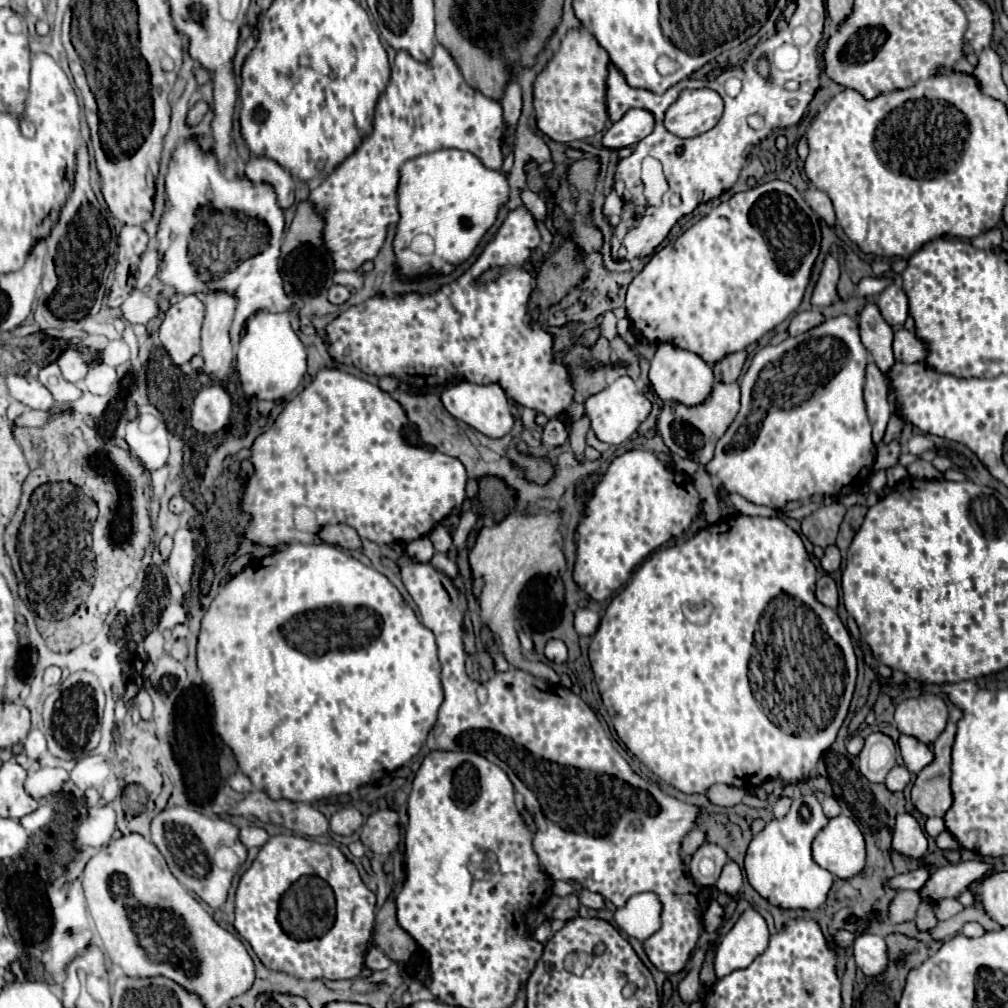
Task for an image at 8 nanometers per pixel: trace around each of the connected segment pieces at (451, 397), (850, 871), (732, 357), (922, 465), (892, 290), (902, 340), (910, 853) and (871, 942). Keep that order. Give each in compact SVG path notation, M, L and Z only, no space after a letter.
M460 382L456 386L450 386L448 390L442 392L442 404L444 408L456 416L458 420L476 426L482 434L486 434L488 438L502 438L504 434L512 432L514 426L514 416L510 412L510 404L508 398L504 394L504 390L498 384L470 384L470 382Z
M836 816L812 842L814 860L838 878L852 878L864 868L866 844L848 816Z
M734 352L734 354L728 354L724 360L720 360L714 366L716 382L736 382L742 372L744 360L746 360L746 352Z
M916 460L916 462L912 462L910 466L908 466L908 472L910 472L910 476L914 476L914 478L928 478L928 480L940 480L942 478L942 472L938 472L930 462L926 462L926 460Z
M890 284L880 292L876 306L890 326L900 326L908 318L908 298L896 284Z
M898 330L894 334L894 342L892 342L892 350L894 350L894 358L898 362L922 362L926 356L926 346L914 336L914 332L910 330Z
M900 812L892 834L892 848L904 858L922 860L926 854L926 846L926 834L918 826L918 822L910 814Z
M862 932L854 940L852 954L856 960L856 966L866 976L878 976L884 972L888 964L888 950L882 936L876 936L872 932Z

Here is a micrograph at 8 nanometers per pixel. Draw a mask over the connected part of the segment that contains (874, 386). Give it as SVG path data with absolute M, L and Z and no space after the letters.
M870 362L866 366L866 382L864 382L864 400L868 418L872 424L872 438L878 444L884 436L888 418L892 414L892 406L888 402L888 386L884 380L884 374L880 374L880 368Z

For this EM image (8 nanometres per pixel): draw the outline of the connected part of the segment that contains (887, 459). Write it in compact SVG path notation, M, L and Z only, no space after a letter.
M898 440L886 444L886 446L880 446L878 452L876 452L876 464L874 464L874 470L886 470L890 466L896 464L898 460L898 454L900 454L900 444Z

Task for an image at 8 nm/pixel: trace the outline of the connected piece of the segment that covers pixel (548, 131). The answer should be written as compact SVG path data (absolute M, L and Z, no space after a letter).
M586 28L570 30L546 70L534 82L538 128L556 142L572 142L598 134L608 122L606 76L610 58Z

